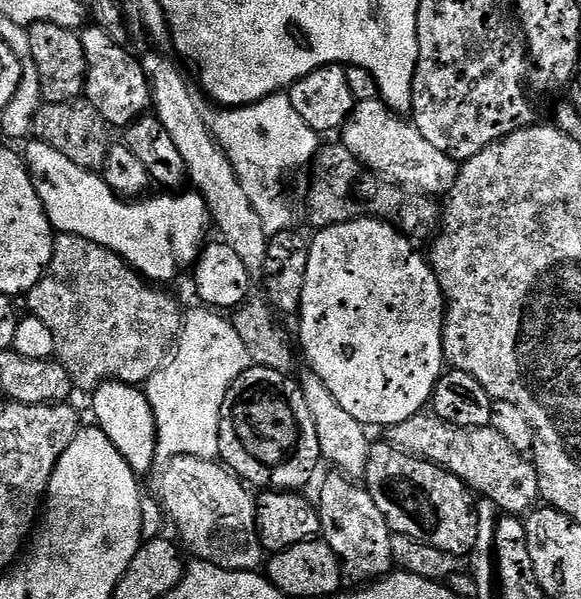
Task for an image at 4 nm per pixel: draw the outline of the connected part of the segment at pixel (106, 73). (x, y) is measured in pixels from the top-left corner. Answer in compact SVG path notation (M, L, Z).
M86 26L80 35L86 59L85 99L106 119L111 129L125 130L152 108L150 79L144 74L141 59L125 52L123 45L111 40L103 28Z

